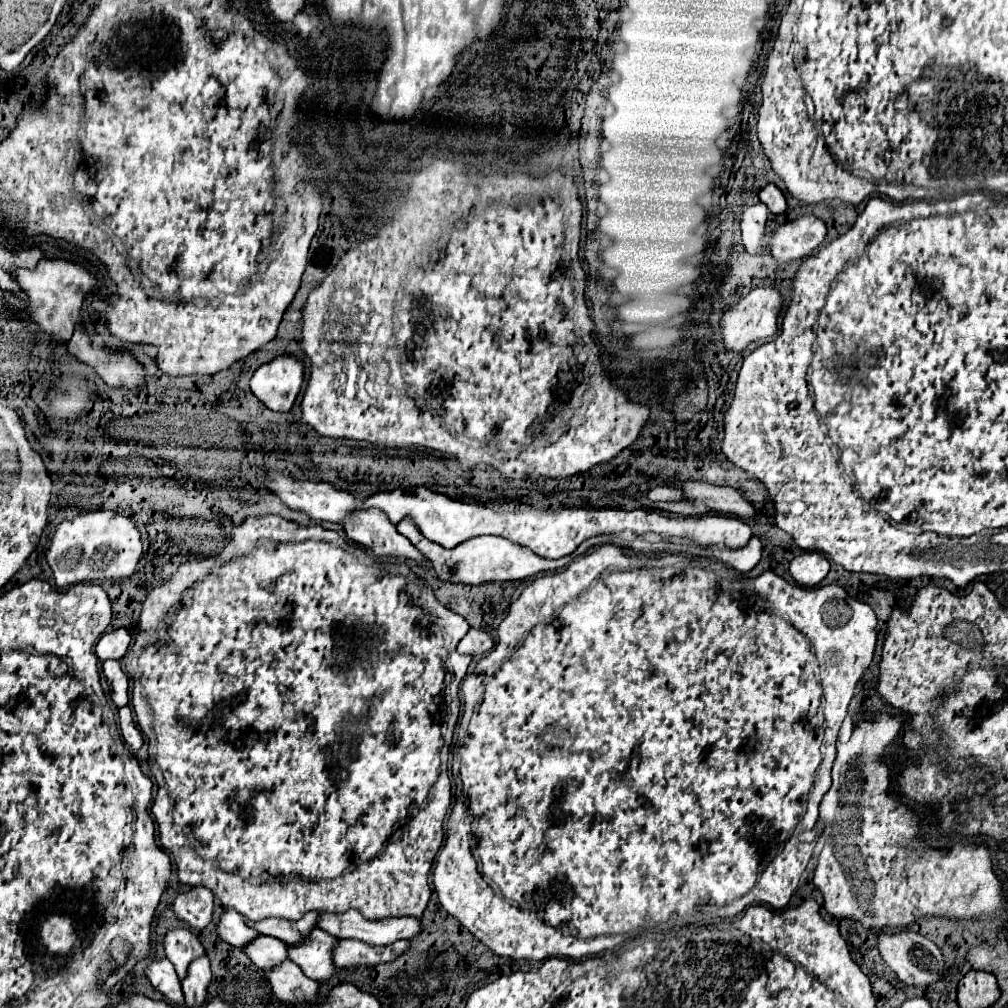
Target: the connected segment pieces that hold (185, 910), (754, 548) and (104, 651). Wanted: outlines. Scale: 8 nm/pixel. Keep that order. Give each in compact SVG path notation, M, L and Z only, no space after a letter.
M192 887L186 893L180 893L172 905L176 917L186 921L192 929L204 929L212 921L214 895L204 887Z
M752 537L750 543L742 549L728 549L724 551L724 563L740 573L748 573L750 569L754 569L760 561L760 553L762 553L762 545L758 537Z
M124 627L114 629L114 631L106 633L98 641L96 655L102 661L106 661L106 659L122 659L126 655L130 643L132 643L132 631L130 629L124 629Z

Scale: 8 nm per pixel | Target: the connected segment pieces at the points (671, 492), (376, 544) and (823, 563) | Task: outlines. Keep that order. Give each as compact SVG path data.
M658 485L658 487L652 487L646 497L648 497L652 503L656 503L656 501L680 501L680 497L684 497L684 493L682 493L680 487Z
M360 507L360 513L356 513L356 517L342 527L352 541L372 549L378 557L412 559L416 565L430 563L422 551L418 551L402 533L396 531L396 525L392 525L388 517L382 517L382 513L376 513L374 509Z
M804 553L790 561L790 575L796 579L796 583L814 587L818 585L830 571L828 559L824 559L818 553Z

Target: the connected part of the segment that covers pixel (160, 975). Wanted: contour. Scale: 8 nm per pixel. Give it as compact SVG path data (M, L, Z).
M158 959L146 969L146 977L150 983L164 993L168 1001L176 1001L176 1005L184 1005L184 993L182 993L182 983L176 975L174 965L168 959Z

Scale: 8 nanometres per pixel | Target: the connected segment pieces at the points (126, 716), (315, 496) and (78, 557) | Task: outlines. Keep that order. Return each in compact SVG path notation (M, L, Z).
M122 707L120 713L118 713L118 727L120 727L120 733L124 737L124 741L132 747L132 751L138 751L142 747L142 733L140 729L134 725L132 721L132 711L130 707Z
M268 473L266 475L266 487L274 493L278 493L278 497L292 509L298 509L302 513L306 513L308 517L312 517L314 521L332 521L332 523L344 523L344 519L348 515L352 515L358 509L358 497L332 487L330 483L312 483L312 481L296 481L292 477L284 477L280 473Z
M98 509L82 513L72 521L62 521L52 537L52 545L46 557L52 567L56 585L60 589L68 589L76 583L130 577L136 571L142 555L142 537L134 519L118 511Z

